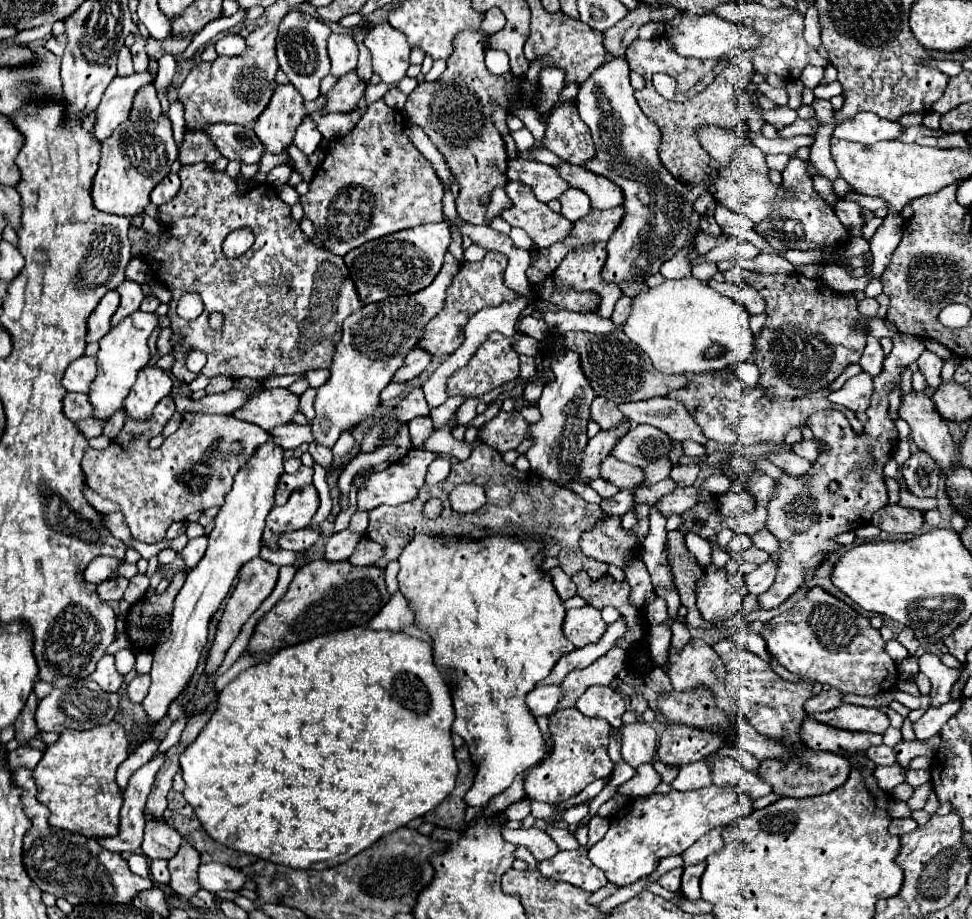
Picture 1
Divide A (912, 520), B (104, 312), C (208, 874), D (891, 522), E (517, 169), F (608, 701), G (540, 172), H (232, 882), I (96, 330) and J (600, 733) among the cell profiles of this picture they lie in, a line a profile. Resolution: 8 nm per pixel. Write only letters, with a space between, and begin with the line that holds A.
A D
B I
C H
E G
F
J

